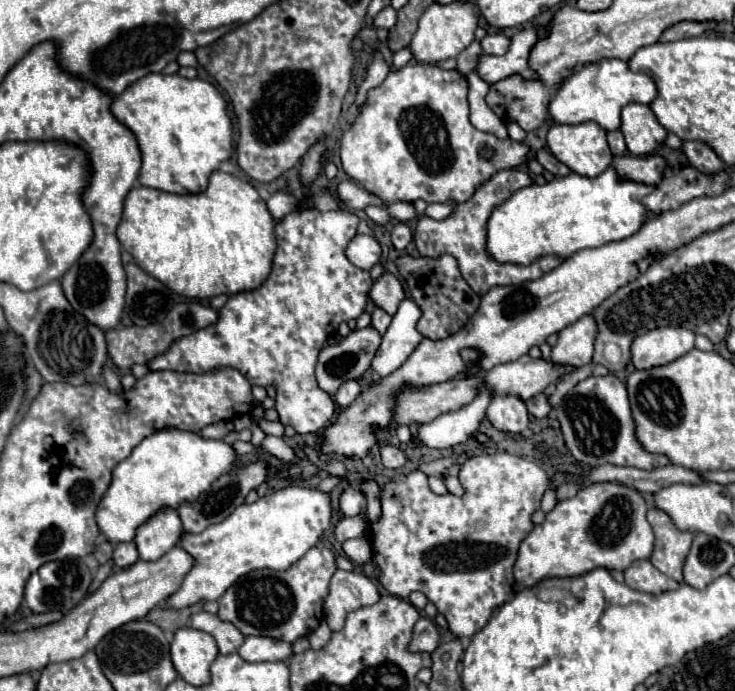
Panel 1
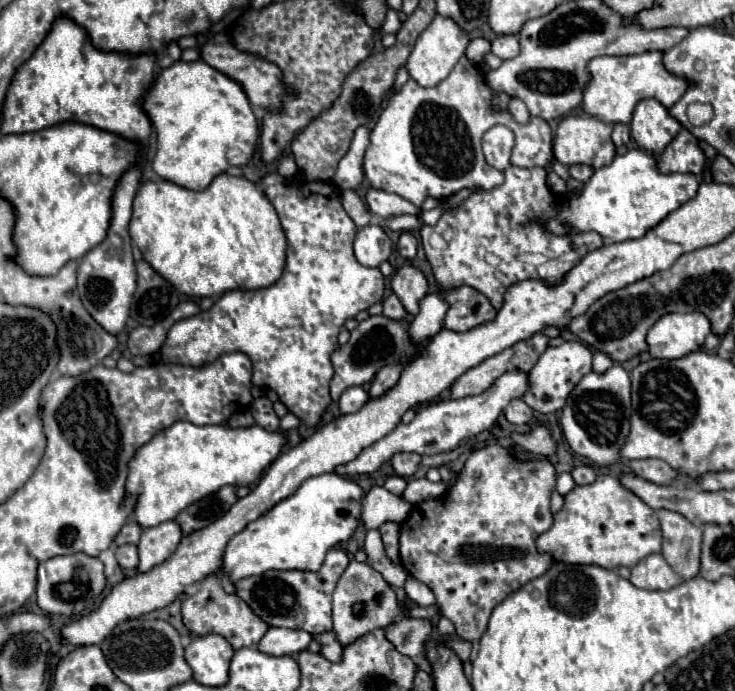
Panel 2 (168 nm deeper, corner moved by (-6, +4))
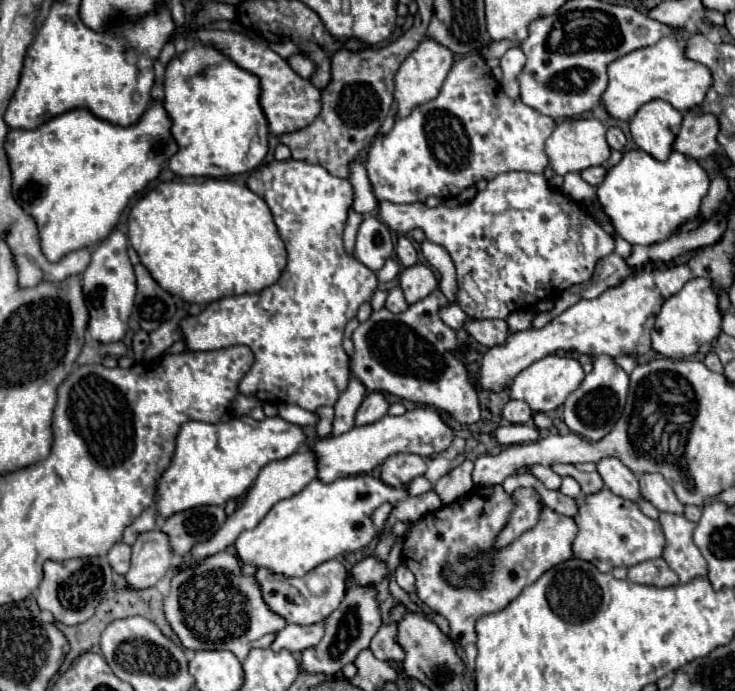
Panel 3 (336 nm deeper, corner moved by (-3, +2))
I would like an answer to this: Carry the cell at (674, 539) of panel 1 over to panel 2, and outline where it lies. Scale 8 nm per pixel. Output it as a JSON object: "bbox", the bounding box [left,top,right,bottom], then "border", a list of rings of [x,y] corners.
{"bbox":[657,510,703,580],"border":[[[657,510],[657,516],[663,530],[663,558],[683,580],[691,580],[699,572],[703,530],[671,510]]]}

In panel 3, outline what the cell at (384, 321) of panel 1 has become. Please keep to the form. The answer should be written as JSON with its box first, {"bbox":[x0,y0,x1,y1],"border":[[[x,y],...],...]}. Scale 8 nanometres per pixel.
{"bbox":[386,286,408,312],"border":[[[396,286],[396,288],[390,290],[388,300],[386,300],[386,308],[388,308],[390,312],[404,312],[404,310],[408,308],[408,302],[406,302],[404,292],[402,292],[400,286]]]}

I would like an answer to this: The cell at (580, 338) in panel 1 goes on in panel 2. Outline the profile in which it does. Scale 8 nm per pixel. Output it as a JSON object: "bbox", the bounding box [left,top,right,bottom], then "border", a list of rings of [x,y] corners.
{"bbox":[523,342,593,414],"border":[[[561,342],[559,346],[549,346],[539,362],[531,368],[529,372],[529,392],[525,392],[523,400],[525,404],[529,404],[535,412],[541,412],[541,414],[553,414],[557,410],[563,408],[569,392],[575,388],[575,384],[591,372],[591,362],[593,362],[593,352],[581,344],[581,342]]]}

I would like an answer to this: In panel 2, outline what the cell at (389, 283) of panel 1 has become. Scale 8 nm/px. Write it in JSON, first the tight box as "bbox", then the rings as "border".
{"bbox":[391,264,427,316],"border":[[[409,264],[395,272],[395,276],[391,278],[391,288],[393,294],[401,300],[407,314],[413,316],[413,312],[417,312],[417,304],[421,296],[427,294],[427,280],[417,268]]]}

